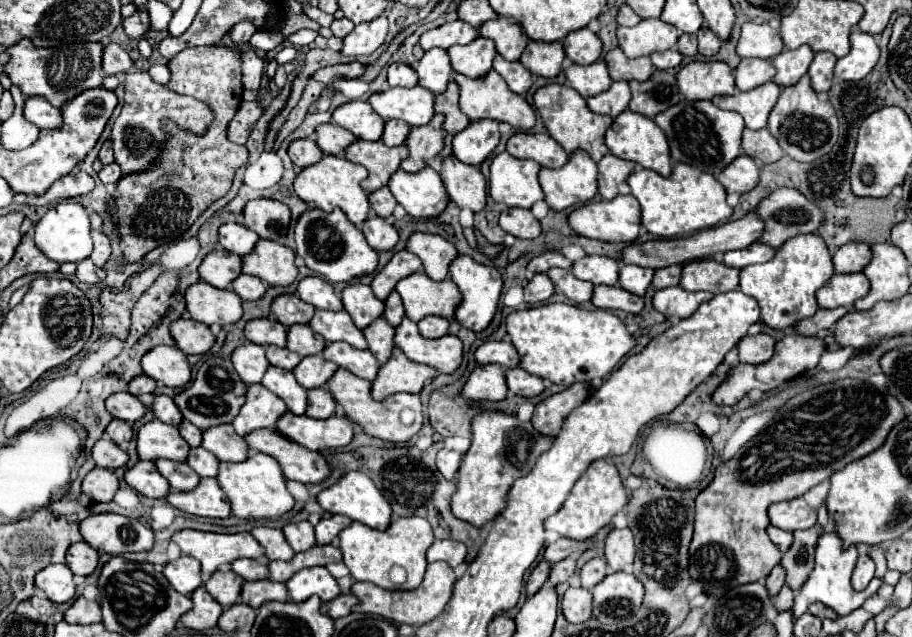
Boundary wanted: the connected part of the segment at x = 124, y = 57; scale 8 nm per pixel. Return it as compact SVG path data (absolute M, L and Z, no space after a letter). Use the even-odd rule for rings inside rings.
M108 42L104 44L104 52L102 52L102 68L104 74L120 74L132 68L132 60L124 48L120 48L114 42Z

